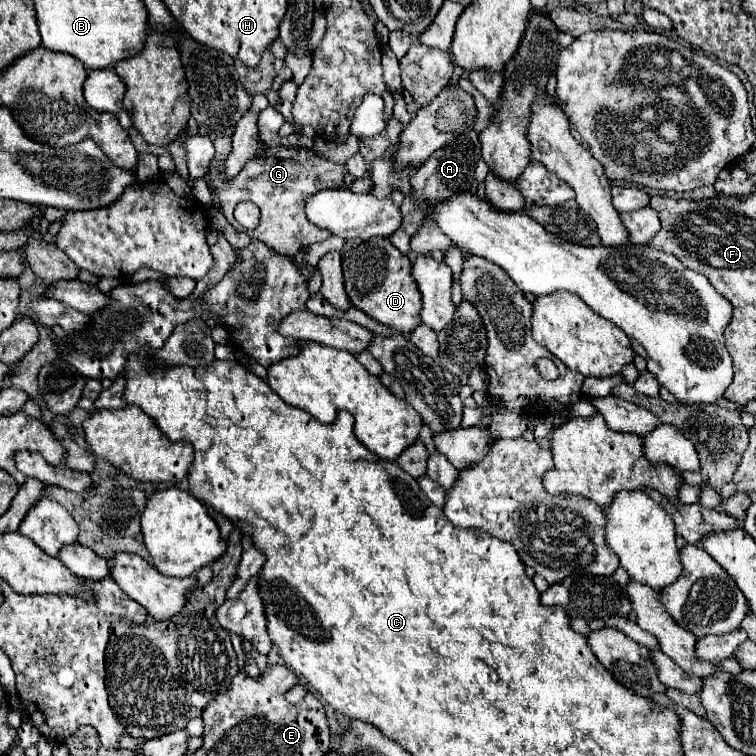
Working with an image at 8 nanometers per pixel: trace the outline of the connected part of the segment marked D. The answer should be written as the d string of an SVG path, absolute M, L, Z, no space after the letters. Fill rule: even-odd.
M372 237L368 241L348 239L342 247L342 269L344 287L350 303L370 315L374 321L388 325L400 333L410 333L420 325L422 297L418 285L412 277L412 261L408 255L400 253L384 237ZM384 273L384 277L382 277Z

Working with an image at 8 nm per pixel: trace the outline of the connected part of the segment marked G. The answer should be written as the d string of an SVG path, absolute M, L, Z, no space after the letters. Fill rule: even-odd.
M270 147L268 153L254 155L252 159L246 161L242 171L228 179L224 175L224 165L218 165L216 159L210 161L210 183L214 189L214 195L218 197L218 203L222 207L222 213L230 221L232 227L242 231L242 225L234 219L234 207L238 201L252 201L258 205L262 217L260 223L254 231L246 231L252 239L264 241L270 249L276 249L276 253L282 255L296 255L302 247L318 243L328 239L332 233L326 229L320 229L304 217L304 197L310 197L316 191L322 189L336 189L342 185L346 167L332 163L324 157L318 155L318 165L316 165L316 153L310 149L300 149L300 147Z

